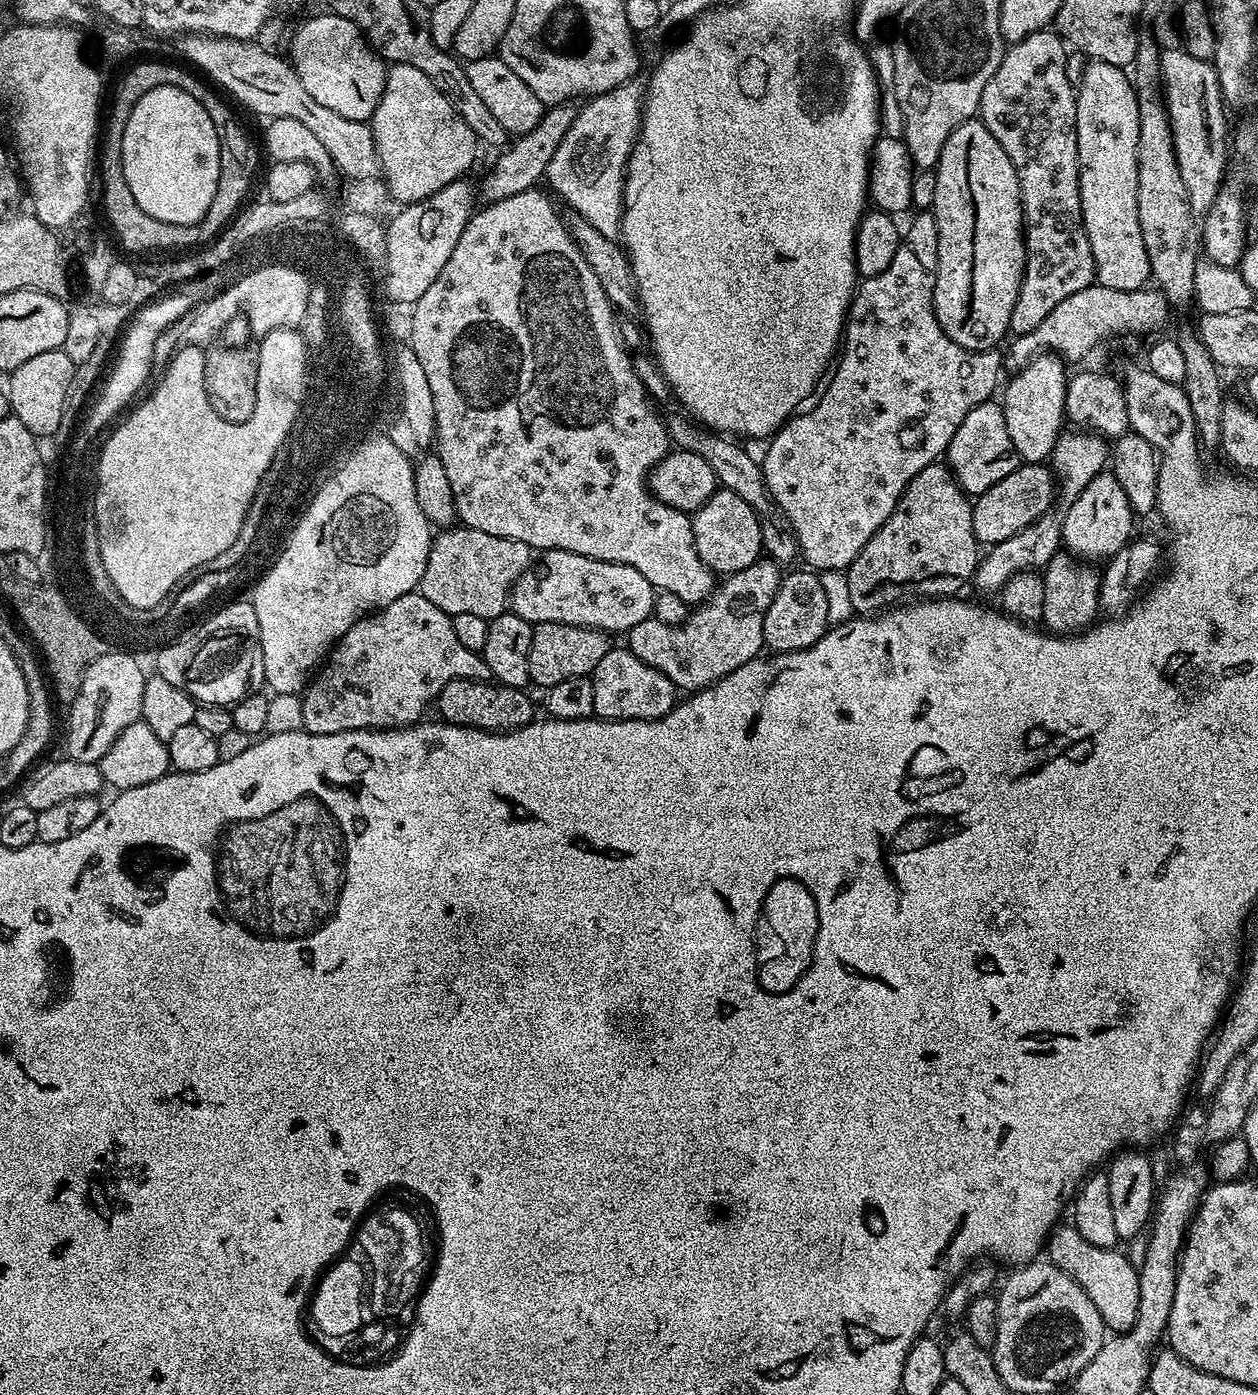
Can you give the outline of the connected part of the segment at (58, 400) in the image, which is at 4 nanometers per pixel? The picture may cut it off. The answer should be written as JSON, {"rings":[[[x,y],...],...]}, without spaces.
{"rings":[[[61,350],[37,354],[30,362],[22,362],[7,377],[6,391],[8,393],[11,415],[17,416],[38,438],[52,436],[60,428],[64,420],[64,403],[69,403],[68,391],[74,365],[70,358]]]}

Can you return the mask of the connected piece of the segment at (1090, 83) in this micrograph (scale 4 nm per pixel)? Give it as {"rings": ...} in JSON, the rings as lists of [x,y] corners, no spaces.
{"rings":[[[1088,60],[1085,63],[1084,73],[1080,76],[1080,84],[1075,89],[1076,93],[1076,141],[1078,142],[1078,166],[1080,167],[1080,197],[1082,198],[1082,222],[1086,230],[1086,238],[1090,238],[1090,254],[1094,254],[1094,266],[1096,267],[1095,283],[1102,286],[1110,286],[1110,290],[1138,290],[1145,287],[1149,283],[1152,271],[1150,270],[1150,258],[1146,258],[1146,246],[1142,246],[1142,226],[1138,226],[1138,158],[1136,151],[1138,150],[1138,97],[1136,97],[1135,83],[1130,79],[1129,73],[1125,69],[1114,66],[1110,62],[1102,62],[1101,60]]]}

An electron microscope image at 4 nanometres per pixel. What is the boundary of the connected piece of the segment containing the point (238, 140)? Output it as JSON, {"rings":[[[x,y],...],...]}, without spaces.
{"rings":[[[199,75],[196,76],[190,77],[183,87],[186,90],[186,94],[192,95],[193,98],[198,98],[198,102],[202,102],[202,110],[206,110],[206,114],[210,114],[210,122],[214,122],[214,130],[218,134],[218,142],[220,143],[218,190],[214,190],[214,202],[210,202],[210,210],[206,210],[202,221],[203,235],[205,237],[210,236],[209,238],[216,238],[220,235],[225,225],[244,208],[246,201],[249,199],[247,197],[248,191],[252,188],[252,179],[255,178],[256,167],[260,164],[261,149],[259,147],[256,149],[252,145],[252,140],[248,137],[247,130],[236,121],[235,114],[228,109],[229,101],[223,95],[220,95],[221,97],[215,96],[211,92],[213,89]]]}

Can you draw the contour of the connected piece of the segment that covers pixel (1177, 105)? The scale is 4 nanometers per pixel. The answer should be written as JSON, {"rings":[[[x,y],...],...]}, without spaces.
{"rings":[[[1183,47],[1165,48],[1160,54],[1160,82],[1174,134],[1178,170],[1182,170],[1182,182],[1186,182],[1188,201],[1193,213],[1206,213],[1225,183],[1224,163],[1228,160],[1228,148],[1230,152],[1228,116],[1224,113],[1226,105],[1216,65],[1210,60],[1194,58]]]}

